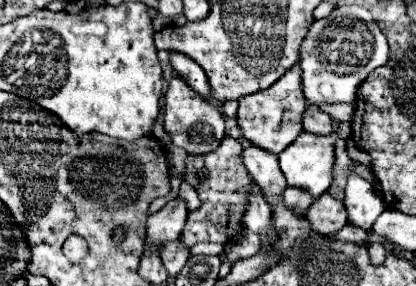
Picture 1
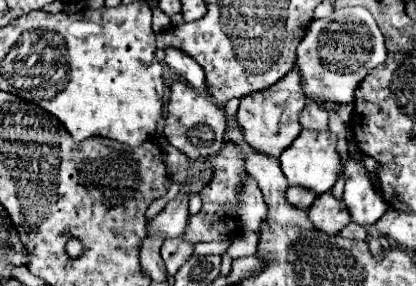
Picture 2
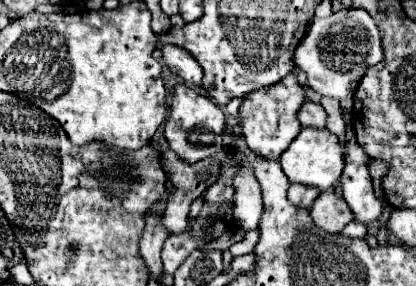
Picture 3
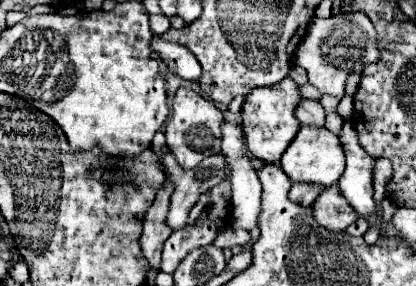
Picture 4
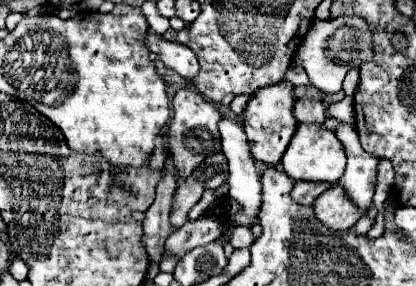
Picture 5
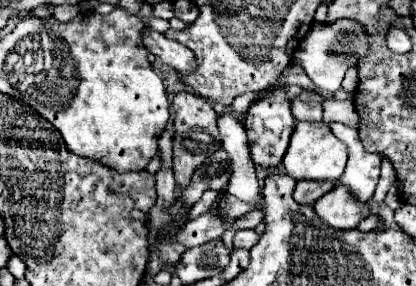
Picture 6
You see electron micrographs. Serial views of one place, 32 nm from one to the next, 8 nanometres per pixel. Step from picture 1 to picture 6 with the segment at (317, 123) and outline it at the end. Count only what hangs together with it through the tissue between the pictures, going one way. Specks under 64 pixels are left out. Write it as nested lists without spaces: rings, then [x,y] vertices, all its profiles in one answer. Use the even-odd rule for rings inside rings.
[[[302,92],[292,100],[292,114],[296,120],[322,122],[322,96],[312,92]]]

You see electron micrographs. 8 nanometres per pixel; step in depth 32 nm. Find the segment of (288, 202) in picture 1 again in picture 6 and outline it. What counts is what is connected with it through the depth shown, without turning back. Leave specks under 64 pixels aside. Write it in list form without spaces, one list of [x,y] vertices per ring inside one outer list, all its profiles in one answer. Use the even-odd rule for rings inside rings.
[[[298,180],[294,188],[294,200],[300,204],[314,204],[322,194],[332,190],[338,182],[330,180]]]

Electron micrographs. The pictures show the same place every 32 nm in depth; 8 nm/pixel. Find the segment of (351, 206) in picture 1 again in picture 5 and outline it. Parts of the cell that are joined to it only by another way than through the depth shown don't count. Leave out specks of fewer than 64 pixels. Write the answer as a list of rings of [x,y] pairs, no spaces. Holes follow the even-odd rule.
[[[340,124],[336,128],[336,136],[344,144],[346,156],[348,156],[346,172],[338,184],[344,188],[346,196],[352,200],[356,208],[360,208],[362,212],[368,212],[372,208],[378,158],[364,152],[358,140],[358,132],[352,124]]]

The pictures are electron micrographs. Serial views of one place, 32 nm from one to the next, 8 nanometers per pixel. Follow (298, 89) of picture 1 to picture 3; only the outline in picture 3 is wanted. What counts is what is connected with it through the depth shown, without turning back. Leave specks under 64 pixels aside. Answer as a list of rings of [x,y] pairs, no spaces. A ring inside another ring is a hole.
[[[290,72],[288,76],[284,76],[284,80],[276,82],[272,88],[262,88],[258,92],[244,96],[240,112],[238,112],[238,120],[240,120],[242,136],[248,148],[258,156],[278,160],[280,154],[300,134],[302,126],[298,122],[298,110],[302,108],[304,100],[306,100],[304,88],[298,84],[296,72]]]

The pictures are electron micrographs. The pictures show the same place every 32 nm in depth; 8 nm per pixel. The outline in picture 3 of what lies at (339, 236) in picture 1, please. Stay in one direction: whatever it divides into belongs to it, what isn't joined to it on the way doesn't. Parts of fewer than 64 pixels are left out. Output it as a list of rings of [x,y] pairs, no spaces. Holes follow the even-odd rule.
[[[350,222],[344,228],[344,236],[348,236],[348,238],[364,238],[366,236],[366,224],[362,224],[362,222]]]

